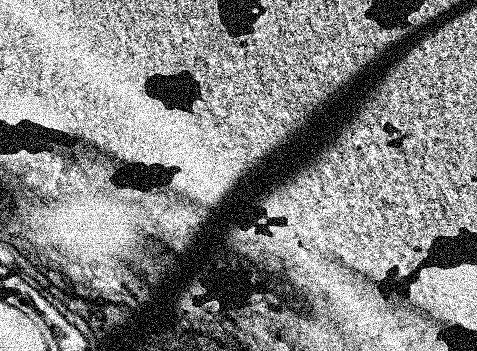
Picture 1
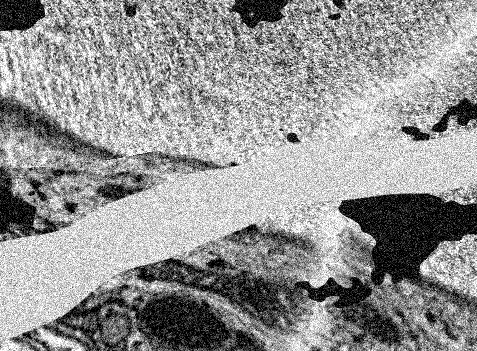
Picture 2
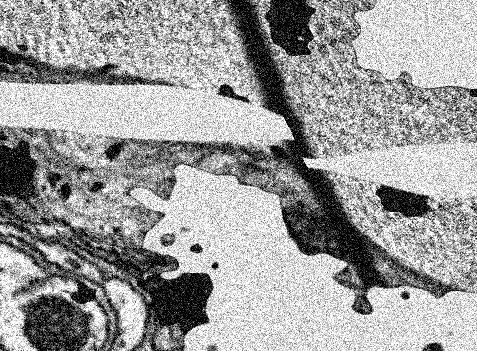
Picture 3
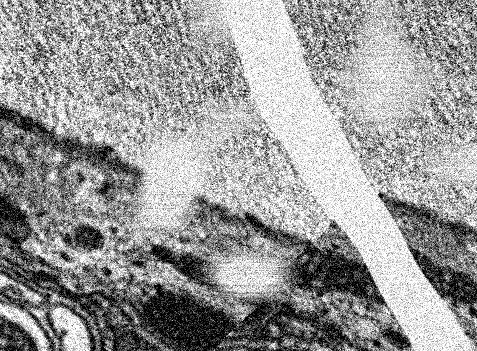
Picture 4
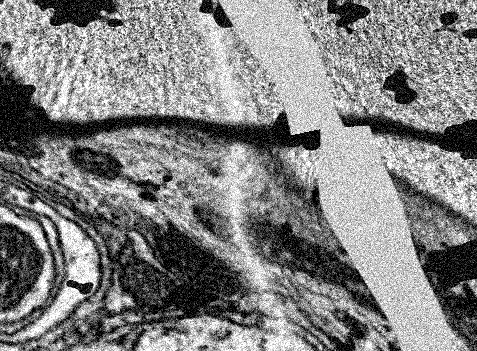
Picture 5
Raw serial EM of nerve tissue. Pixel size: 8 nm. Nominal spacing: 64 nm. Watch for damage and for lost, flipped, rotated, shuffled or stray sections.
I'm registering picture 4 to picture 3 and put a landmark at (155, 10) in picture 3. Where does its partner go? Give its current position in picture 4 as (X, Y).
(152, 90)

